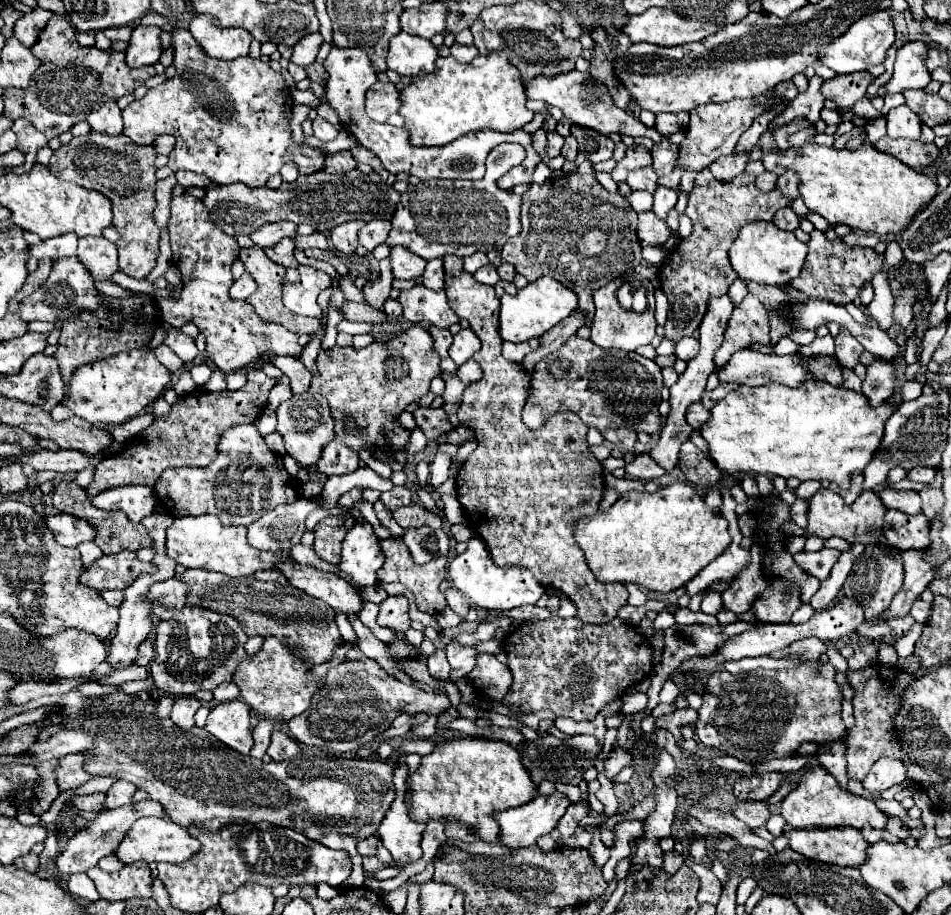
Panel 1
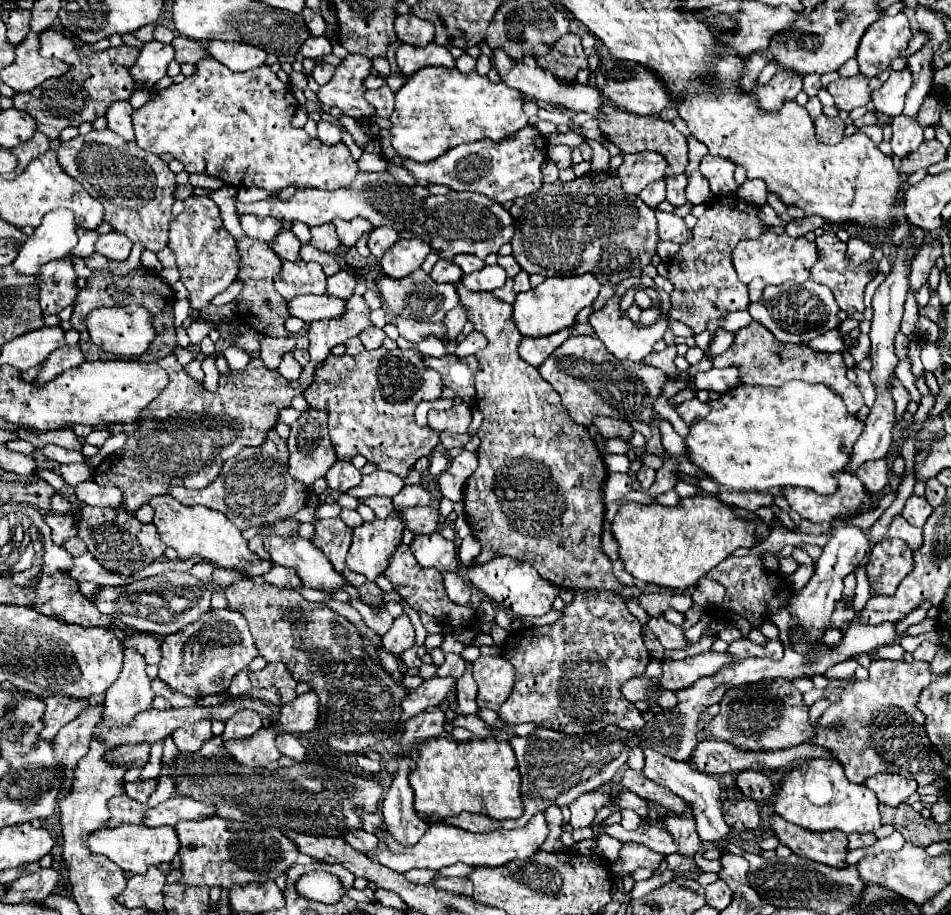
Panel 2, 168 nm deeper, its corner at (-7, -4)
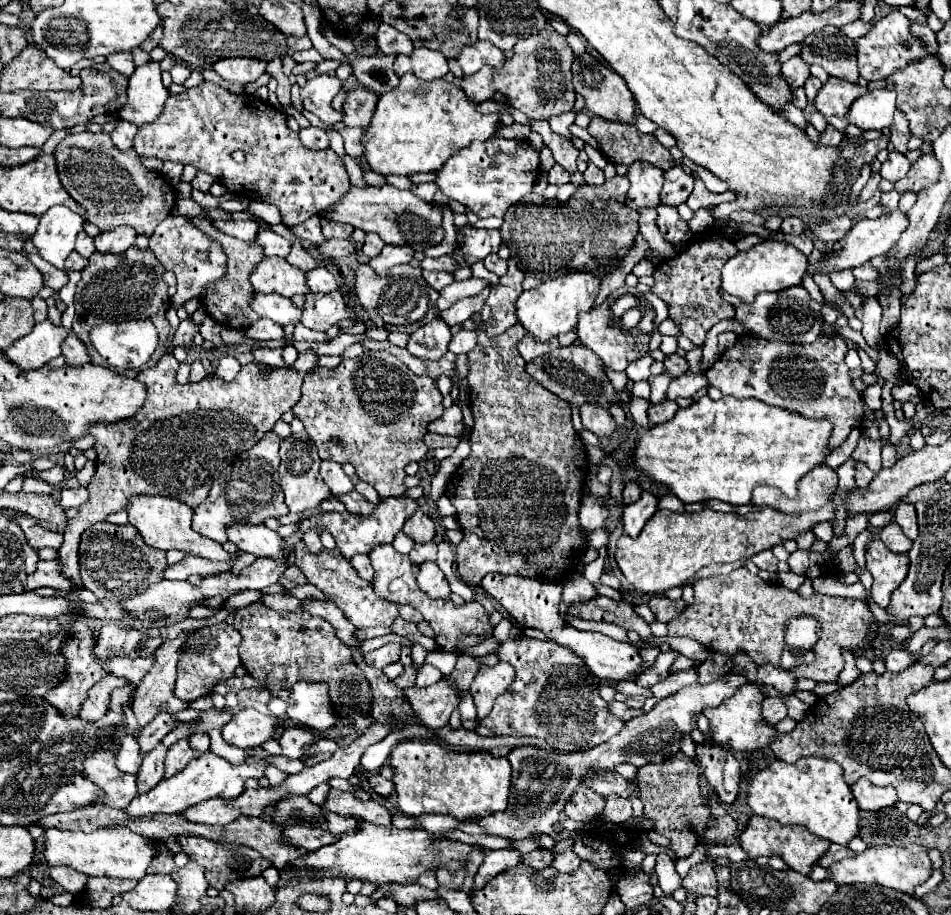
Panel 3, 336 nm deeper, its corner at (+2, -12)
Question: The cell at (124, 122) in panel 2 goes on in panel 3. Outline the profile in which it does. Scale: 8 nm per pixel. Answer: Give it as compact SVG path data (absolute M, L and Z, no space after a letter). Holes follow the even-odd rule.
M121 120L119 126L111 132L113 144L117 144L117 148L121 148L121 150L129 150L129 148L133 148L133 138L135 138L137 130L139 130L139 128L137 128L135 124L129 124L129 122Z

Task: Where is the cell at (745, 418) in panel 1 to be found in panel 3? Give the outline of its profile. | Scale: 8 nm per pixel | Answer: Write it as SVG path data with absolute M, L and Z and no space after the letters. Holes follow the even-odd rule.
M703 396L689 408L679 408L669 422L655 424L641 432L635 440L631 466L643 478L661 484L685 504L703 500L721 500L737 506L751 504L751 492L759 484L775 486L785 496L793 498L797 496L797 480L817 464L825 462L825 456L829 454L827 444L831 428L833 426L829 426L829 420L805 420L801 416L793 416L793 412L761 404L753 398L737 400L733 396L725 396L715 402L709 396Z

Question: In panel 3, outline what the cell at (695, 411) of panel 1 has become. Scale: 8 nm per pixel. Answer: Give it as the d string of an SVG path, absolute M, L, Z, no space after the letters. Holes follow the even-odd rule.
M663 400L659 404L651 404L649 402L649 408L647 408L647 416L653 424L659 424L659 422L665 422L665 420L671 420L677 412L677 404L671 402L671 400Z

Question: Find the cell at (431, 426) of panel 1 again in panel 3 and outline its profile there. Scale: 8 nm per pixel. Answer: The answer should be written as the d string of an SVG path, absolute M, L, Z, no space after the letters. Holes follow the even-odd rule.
M459 406L447 408L441 418L437 418L429 424L429 432L447 434L447 436L459 436L463 432L463 428L465 428L465 424L463 424L463 416L461 416Z

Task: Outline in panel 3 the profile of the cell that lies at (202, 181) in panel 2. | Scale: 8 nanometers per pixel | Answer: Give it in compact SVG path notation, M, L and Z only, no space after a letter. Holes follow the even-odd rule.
M197 172L197 176L191 180L191 186L197 188L197 190L201 190L201 192L209 192L209 188L211 188L213 182L215 182L215 178L211 174Z

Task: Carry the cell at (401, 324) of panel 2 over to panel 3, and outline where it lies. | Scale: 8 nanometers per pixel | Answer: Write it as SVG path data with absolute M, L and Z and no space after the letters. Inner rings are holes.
M437 318L411 334L407 350L423 360L439 360L447 352L449 340L451 340L449 326L441 318Z

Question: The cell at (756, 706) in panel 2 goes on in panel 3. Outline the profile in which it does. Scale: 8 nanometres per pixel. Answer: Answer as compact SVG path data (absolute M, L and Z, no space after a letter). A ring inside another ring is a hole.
M745 684L739 686L735 694L723 700L717 708L705 708L703 714L709 720L709 728L711 728L709 732L713 742L729 750L757 750L769 746L771 736L775 736L775 728L761 724L761 702L763 702L763 694L759 692L757 684Z

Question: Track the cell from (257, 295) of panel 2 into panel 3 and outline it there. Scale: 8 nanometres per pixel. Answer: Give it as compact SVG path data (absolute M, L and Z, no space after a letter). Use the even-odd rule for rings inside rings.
M201 216L193 218L191 222L193 222L193 226L197 226L201 232L205 232L205 234L211 236L213 240L217 240L217 242L221 244L225 256L227 256L227 274L225 274L221 280L211 282L211 284L205 288L205 292L201 294L201 304L203 304L203 308L205 308L205 312L207 312L213 320L217 320L221 326L225 326L225 328L235 328L235 330L247 328L249 324L253 324L253 322L259 320L259 316L249 308L249 300L251 300L253 294L255 294L255 292L253 292L253 286L249 284L249 272L253 270L253 264L255 264L257 260L261 260L263 248L261 248L257 242L243 242L243 240L237 240L237 238L233 238L233 236L225 236L223 232L215 230L209 220L205 220L205 218L201 218Z

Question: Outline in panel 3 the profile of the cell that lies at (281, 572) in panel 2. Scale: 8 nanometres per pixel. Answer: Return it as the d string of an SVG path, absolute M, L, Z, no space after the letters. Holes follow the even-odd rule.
M291 566L291 568L287 568L287 570L283 572L279 584L285 586L285 588L293 588L293 586L297 586L297 584L307 584L307 578L305 578L305 574L303 574L297 566Z

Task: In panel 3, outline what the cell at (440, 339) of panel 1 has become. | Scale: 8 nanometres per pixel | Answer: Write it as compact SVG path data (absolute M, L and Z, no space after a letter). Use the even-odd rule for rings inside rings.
M491 286L483 288L477 296L471 296L471 298L463 298L459 302L455 302L451 308L447 308L445 312L441 312L441 318L445 320L447 326L453 326L453 324L461 324L465 322L473 312L481 312L483 310L483 304L489 296L489 290Z

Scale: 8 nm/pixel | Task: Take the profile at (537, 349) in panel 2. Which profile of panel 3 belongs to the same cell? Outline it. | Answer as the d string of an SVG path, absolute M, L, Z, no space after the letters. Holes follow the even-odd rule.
M525 336L519 344L517 344L517 348L519 348L519 354L523 356L523 360L525 362L531 362L533 358L537 358L537 356L543 356L543 354L547 354L547 352L551 352L551 350L555 350L559 346L559 342L557 340L547 340L547 342L537 342L533 336Z

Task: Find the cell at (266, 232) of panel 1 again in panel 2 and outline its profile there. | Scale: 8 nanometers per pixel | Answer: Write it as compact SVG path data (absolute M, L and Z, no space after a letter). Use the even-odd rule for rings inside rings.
M246 214L246 216L240 216L240 224L250 238L262 240L262 242L272 242L282 232L282 222L276 218L258 218L258 216Z

